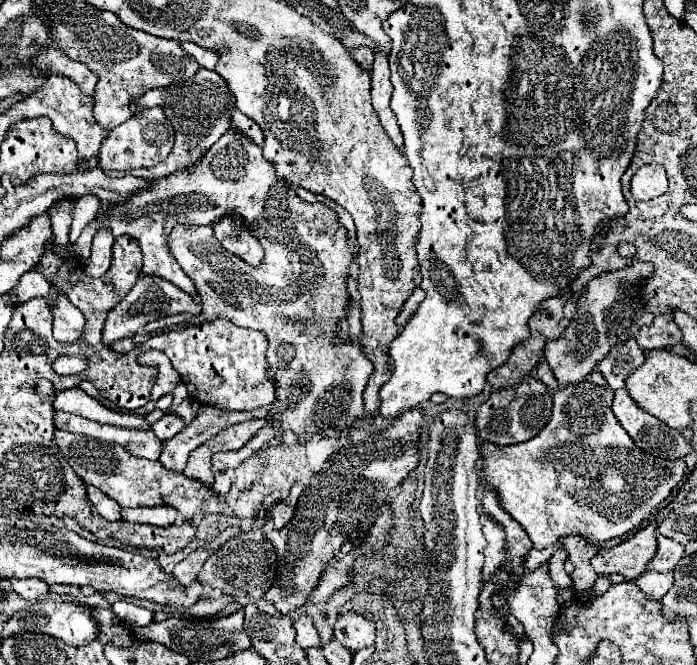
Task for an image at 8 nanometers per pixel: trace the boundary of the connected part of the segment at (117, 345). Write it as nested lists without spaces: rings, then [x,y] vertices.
[[[122,338],[122,340],[118,340],[118,342],[114,342],[110,348],[114,350],[114,352],[120,352],[120,354],[126,354],[126,352],[130,352],[136,344],[138,344],[140,340],[138,338]]]

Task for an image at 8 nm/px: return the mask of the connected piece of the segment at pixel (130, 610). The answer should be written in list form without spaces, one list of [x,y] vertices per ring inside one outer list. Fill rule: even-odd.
[[[120,600],[112,604],[112,610],[118,614],[118,618],[122,618],[122,622],[130,624],[130,626],[146,626],[152,622],[152,612],[146,608],[140,608],[132,602]]]

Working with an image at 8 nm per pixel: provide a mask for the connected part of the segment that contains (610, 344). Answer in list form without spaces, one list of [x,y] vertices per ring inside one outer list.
[[[636,262],[624,270],[598,276],[598,280],[588,284],[586,292],[576,302],[578,314],[570,322],[570,328],[566,328],[558,340],[550,340],[546,344],[546,360],[560,386],[582,382],[616,344],[634,338],[644,324],[652,324],[654,316],[642,308],[642,302],[636,296],[638,282],[648,278],[650,270],[650,264]]]

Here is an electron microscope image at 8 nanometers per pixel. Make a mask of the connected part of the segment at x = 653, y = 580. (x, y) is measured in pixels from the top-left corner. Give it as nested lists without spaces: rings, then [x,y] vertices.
[[[646,572],[646,574],[642,574],[642,576],[636,580],[636,584],[640,586],[640,590],[642,590],[648,598],[660,600],[660,598],[670,590],[672,580],[674,580],[672,572]]]

